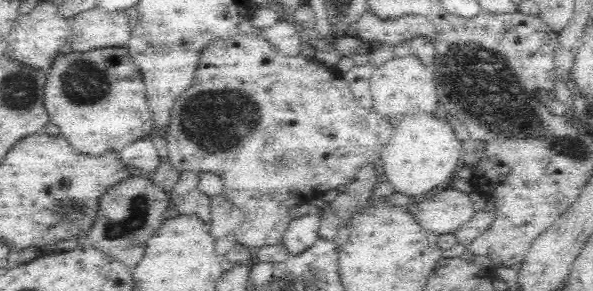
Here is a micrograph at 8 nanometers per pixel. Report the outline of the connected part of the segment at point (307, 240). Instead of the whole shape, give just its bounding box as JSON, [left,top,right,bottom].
[284,211,325,255]

